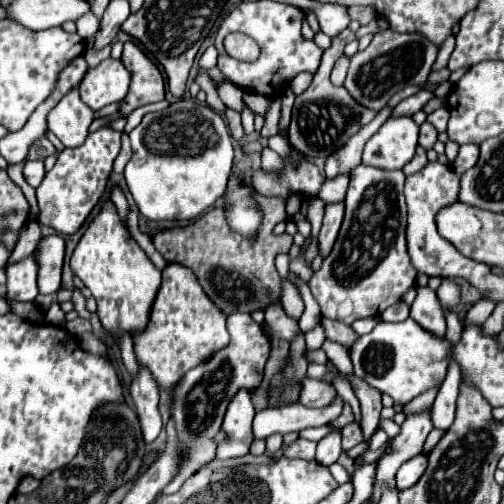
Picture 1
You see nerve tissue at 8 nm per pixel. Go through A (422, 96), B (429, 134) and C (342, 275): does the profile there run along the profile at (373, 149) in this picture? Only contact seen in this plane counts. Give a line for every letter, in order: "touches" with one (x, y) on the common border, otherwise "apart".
A: touches (400, 116)
B: touches (418, 135)
C: touches (380, 168)

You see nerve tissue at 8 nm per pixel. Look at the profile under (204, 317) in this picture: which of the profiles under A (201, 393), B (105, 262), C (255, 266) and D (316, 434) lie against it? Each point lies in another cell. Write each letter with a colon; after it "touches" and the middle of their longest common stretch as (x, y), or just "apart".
A: touches (213, 353)
B: touches (151, 305)
C: touches (199, 284)
D: apart

